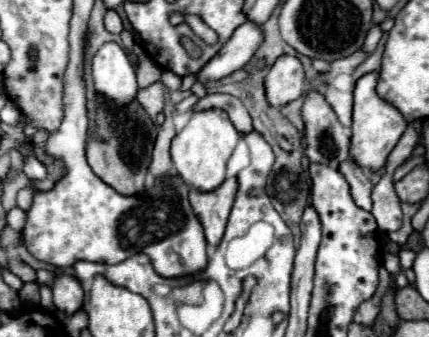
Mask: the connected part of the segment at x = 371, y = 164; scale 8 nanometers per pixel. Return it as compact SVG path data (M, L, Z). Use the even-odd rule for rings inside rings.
M368 73L358 79L354 89L354 113L352 113L352 137L350 137L350 157L360 165L364 171L380 171L386 165L390 151L396 147L398 139L406 131L406 119L402 113L382 101L376 95L378 73Z

